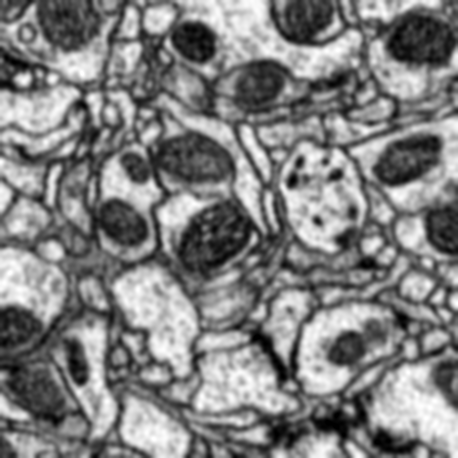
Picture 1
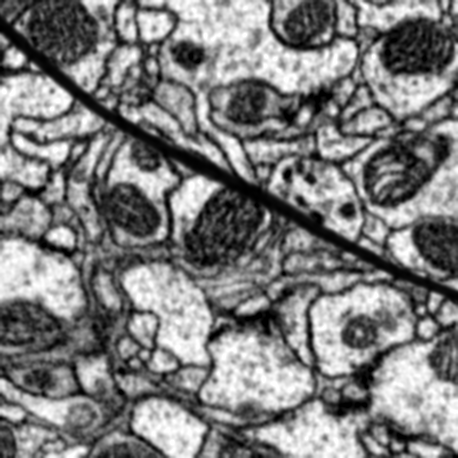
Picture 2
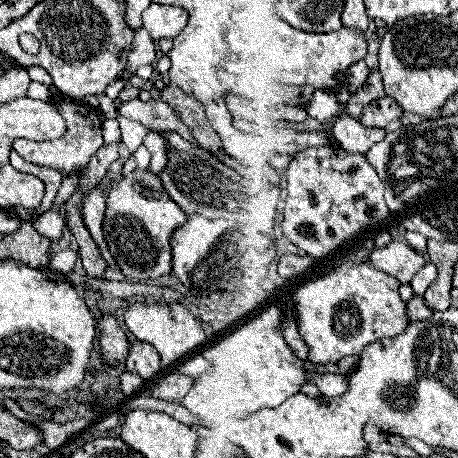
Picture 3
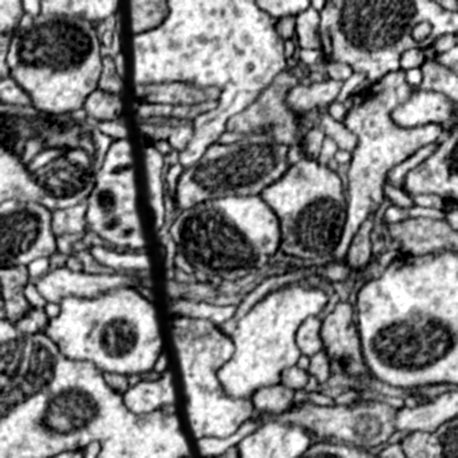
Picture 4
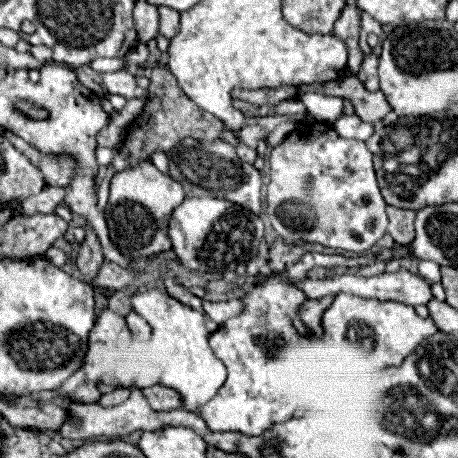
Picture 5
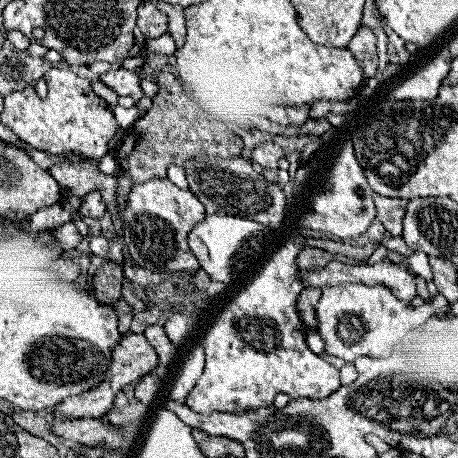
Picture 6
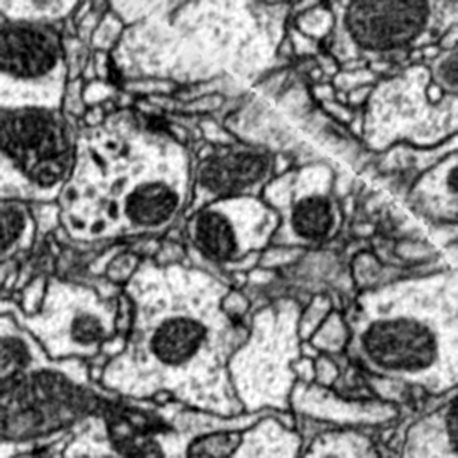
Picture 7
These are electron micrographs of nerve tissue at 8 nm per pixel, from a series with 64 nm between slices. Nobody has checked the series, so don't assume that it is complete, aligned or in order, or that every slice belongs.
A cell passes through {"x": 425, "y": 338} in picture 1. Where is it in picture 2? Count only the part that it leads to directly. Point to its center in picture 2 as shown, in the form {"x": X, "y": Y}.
{"x": 450, "y": 314}

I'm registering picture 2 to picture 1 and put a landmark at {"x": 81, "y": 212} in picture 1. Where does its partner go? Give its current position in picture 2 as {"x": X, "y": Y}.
{"x": 87, "y": 201}

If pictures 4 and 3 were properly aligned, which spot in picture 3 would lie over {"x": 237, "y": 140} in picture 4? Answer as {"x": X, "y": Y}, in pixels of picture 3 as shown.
{"x": 216, "y": 161}

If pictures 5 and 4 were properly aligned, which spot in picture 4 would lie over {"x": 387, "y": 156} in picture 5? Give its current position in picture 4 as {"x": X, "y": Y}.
{"x": 82, "y": 155}

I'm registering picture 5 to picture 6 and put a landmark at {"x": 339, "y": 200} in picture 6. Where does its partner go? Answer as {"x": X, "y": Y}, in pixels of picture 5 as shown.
{"x": 360, "y": 216}

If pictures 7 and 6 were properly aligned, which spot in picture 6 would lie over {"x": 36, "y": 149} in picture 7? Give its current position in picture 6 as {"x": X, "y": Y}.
{"x": 400, "y": 143}

